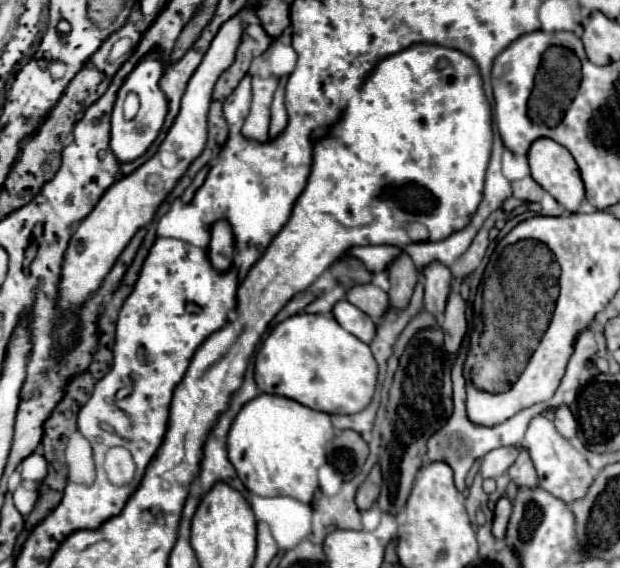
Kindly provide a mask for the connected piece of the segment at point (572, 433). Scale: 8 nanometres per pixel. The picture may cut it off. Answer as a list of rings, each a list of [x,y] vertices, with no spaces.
[[[558,405],[556,407],[554,425],[566,439],[576,437],[576,421],[574,421],[574,417],[572,417],[572,413],[570,413],[570,409],[566,405]]]

